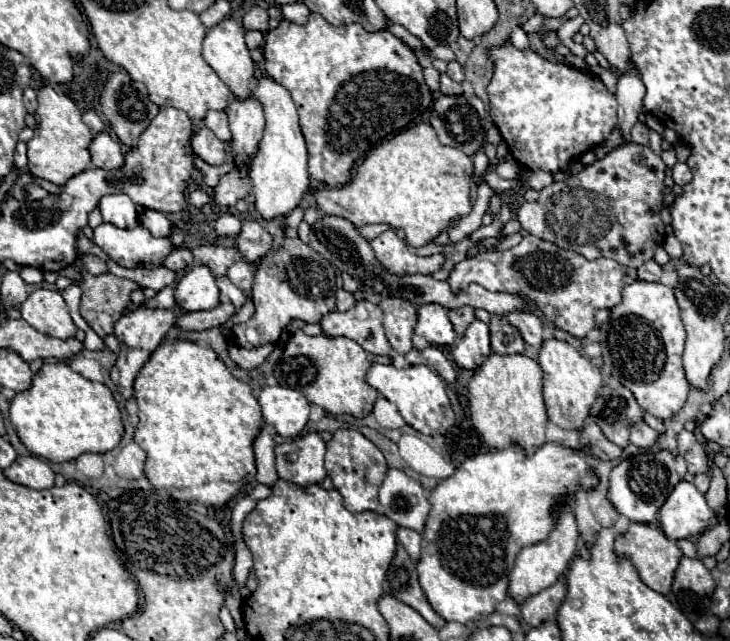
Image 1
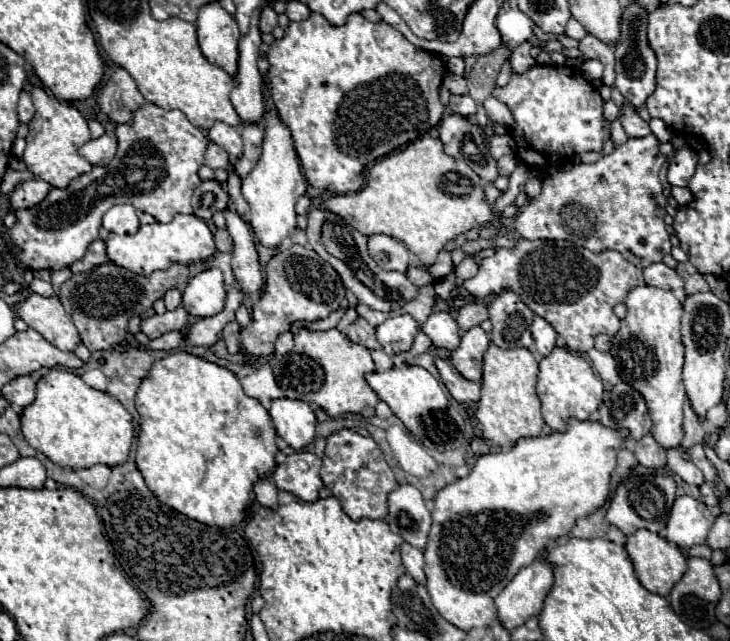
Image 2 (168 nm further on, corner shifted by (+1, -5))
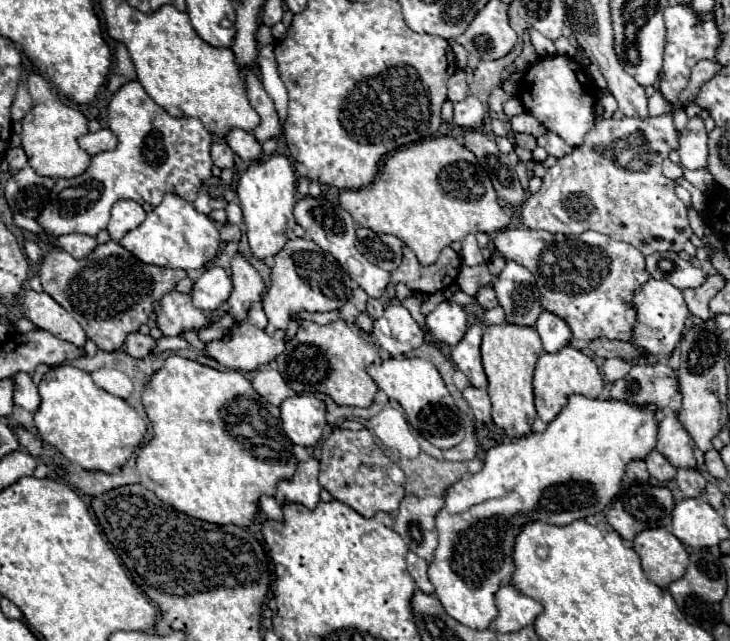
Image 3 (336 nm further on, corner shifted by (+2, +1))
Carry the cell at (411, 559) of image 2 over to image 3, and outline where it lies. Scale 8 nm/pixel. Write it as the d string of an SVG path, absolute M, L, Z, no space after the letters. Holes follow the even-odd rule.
M409 552L407 554L407 568L409 568L409 574L413 576L417 588L431 594L433 592L433 586L431 586L429 578L427 578L427 560L419 558L415 552Z

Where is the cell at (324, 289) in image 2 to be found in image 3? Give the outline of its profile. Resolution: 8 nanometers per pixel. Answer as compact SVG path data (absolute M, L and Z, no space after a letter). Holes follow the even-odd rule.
M291 238L285 248L281 252L275 254L273 258L273 268L271 268L271 286L267 290L267 294L263 296L263 310L267 314L267 328L265 332L269 336L273 336L275 330L285 330L287 328L287 322L289 322L289 316L293 312L301 312L301 310L307 310L307 312L329 312L329 310L337 310L341 308L347 300L349 300L349 292L351 292L351 278L345 274L345 270L339 266L339 262L323 252L311 238Z

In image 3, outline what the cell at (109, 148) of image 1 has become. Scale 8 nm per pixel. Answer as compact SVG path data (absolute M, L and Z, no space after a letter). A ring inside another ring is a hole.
M103 128L99 132L89 132L85 136L81 136L79 140L79 146L89 154L89 156L95 156L99 152L107 152L107 150L115 150L117 146L117 136L109 130L109 128Z

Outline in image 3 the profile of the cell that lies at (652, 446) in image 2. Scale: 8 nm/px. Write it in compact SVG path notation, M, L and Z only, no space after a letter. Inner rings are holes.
M651 450L647 456L645 456L645 464L647 464L647 470L649 474L659 480L659 482L665 482L669 478L675 478L677 474L677 468L657 450Z

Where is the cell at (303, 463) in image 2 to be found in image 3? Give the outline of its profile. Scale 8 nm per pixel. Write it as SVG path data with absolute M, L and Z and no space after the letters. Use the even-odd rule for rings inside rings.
M315 458L299 462L293 478L281 480L277 484L275 500L281 506L285 502L301 502L309 510L313 510L313 506L317 506L319 502L319 492L321 492L317 478L319 478L319 462Z

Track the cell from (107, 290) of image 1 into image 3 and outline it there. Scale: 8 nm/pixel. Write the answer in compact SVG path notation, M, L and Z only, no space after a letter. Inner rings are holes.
M109 240L83 260L75 260L53 246L41 262L39 276L43 290L81 324L87 338L91 338L99 350L113 352L123 346L127 334L137 332L139 326L147 322L153 302L171 292L187 272L143 264L117 242Z

